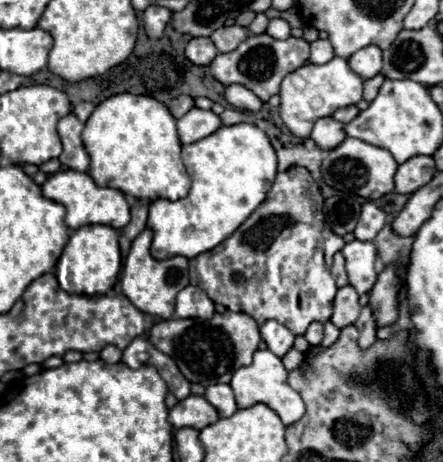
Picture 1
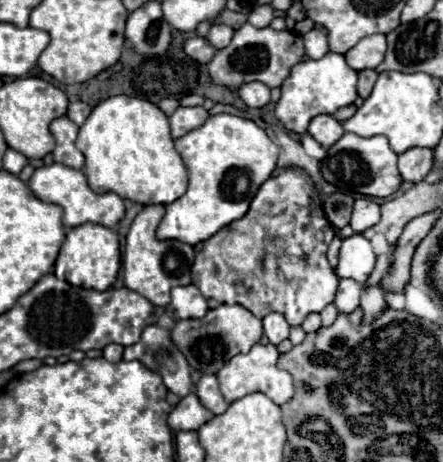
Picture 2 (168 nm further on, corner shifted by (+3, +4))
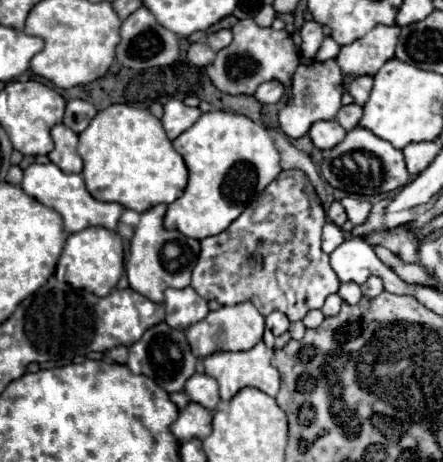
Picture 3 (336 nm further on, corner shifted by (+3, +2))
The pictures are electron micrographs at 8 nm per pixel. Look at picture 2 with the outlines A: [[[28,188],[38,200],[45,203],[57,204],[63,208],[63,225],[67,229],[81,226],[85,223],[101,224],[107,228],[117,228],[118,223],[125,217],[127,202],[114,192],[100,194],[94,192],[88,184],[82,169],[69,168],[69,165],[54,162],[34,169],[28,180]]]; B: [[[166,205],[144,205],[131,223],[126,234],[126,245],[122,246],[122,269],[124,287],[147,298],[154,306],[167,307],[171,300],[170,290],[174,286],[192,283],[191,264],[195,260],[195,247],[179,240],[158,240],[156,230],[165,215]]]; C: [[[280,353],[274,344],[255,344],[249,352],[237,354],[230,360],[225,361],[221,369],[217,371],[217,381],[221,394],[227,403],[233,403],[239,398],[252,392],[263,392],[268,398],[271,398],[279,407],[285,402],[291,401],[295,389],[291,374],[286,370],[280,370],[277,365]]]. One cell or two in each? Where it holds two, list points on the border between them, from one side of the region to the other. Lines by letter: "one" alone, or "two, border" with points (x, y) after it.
A: one
B: one
C: one

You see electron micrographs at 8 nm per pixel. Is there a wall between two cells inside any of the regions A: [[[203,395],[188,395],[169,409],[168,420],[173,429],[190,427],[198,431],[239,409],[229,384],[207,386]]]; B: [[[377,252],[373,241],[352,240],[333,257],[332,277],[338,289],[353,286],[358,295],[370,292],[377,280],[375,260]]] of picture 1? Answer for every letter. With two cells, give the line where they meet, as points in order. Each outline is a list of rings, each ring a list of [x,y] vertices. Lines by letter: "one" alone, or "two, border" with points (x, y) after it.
A: two, border (203, 395), (215, 409), (219, 418)
B: two, border (341, 251), (344, 268), (349, 284)

